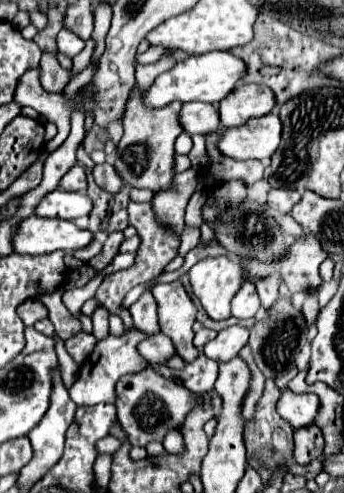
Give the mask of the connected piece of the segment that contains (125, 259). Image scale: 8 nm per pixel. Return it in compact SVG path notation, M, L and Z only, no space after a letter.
M129 252L117 254L117 256L113 258L113 262L111 262L107 268L103 268L99 274L107 276L107 274L111 274L111 272L117 272L117 270L125 270L125 268L133 266L133 262L135 262L135 254L129 254Z

